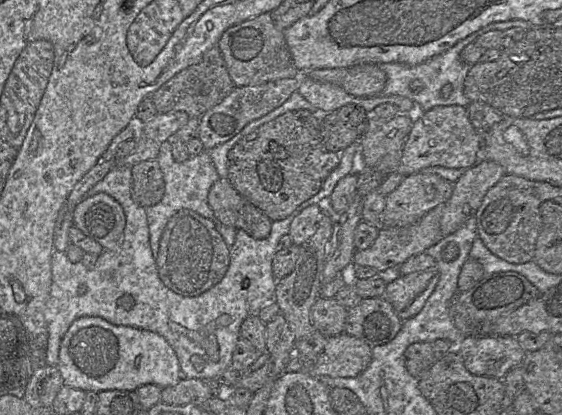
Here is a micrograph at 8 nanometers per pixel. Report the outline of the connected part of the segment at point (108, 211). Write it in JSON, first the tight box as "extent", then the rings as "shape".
{"extent":[73,193,126,250],"shape":[[[106,193],[82,199],[73,210],[73,226],[98,242],[103,250],[112,250],[121,240],[126,225],[122,206]]]}

